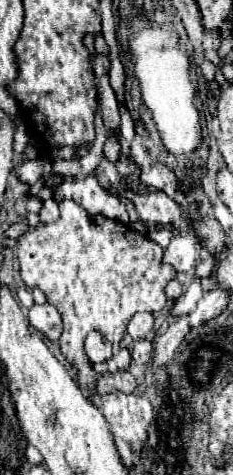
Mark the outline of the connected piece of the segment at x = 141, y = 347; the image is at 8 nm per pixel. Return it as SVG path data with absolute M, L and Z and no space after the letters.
M137 340L133 344L131 356L137 364L149 364L151 362L151 352L153 352L153 344L149 340Z

